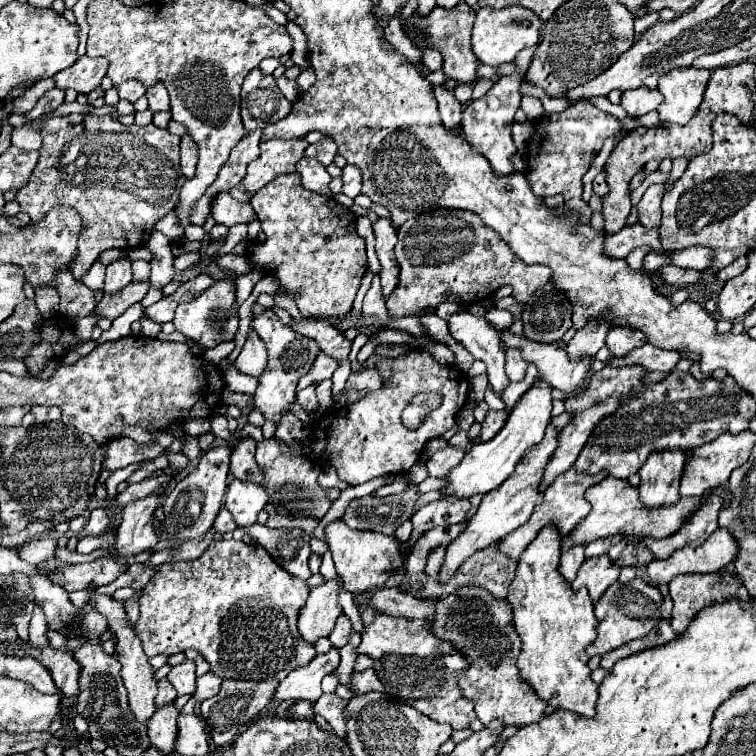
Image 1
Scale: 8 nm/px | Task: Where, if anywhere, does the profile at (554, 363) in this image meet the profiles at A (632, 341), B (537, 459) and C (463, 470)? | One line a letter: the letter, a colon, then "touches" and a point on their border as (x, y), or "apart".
A: apart
B: apart
C: touches (546, 381)

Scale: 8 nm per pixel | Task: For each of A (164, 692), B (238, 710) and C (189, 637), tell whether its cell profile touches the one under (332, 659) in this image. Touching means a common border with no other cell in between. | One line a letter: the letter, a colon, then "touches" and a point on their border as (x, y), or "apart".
A: apart
B: touches (273, 691)
C: touches (298, 667)

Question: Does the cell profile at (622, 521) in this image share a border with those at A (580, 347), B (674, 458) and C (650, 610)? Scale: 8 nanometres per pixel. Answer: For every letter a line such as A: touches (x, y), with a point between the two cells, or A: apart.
A: apart
B: touches (656, 506)
C: apart

